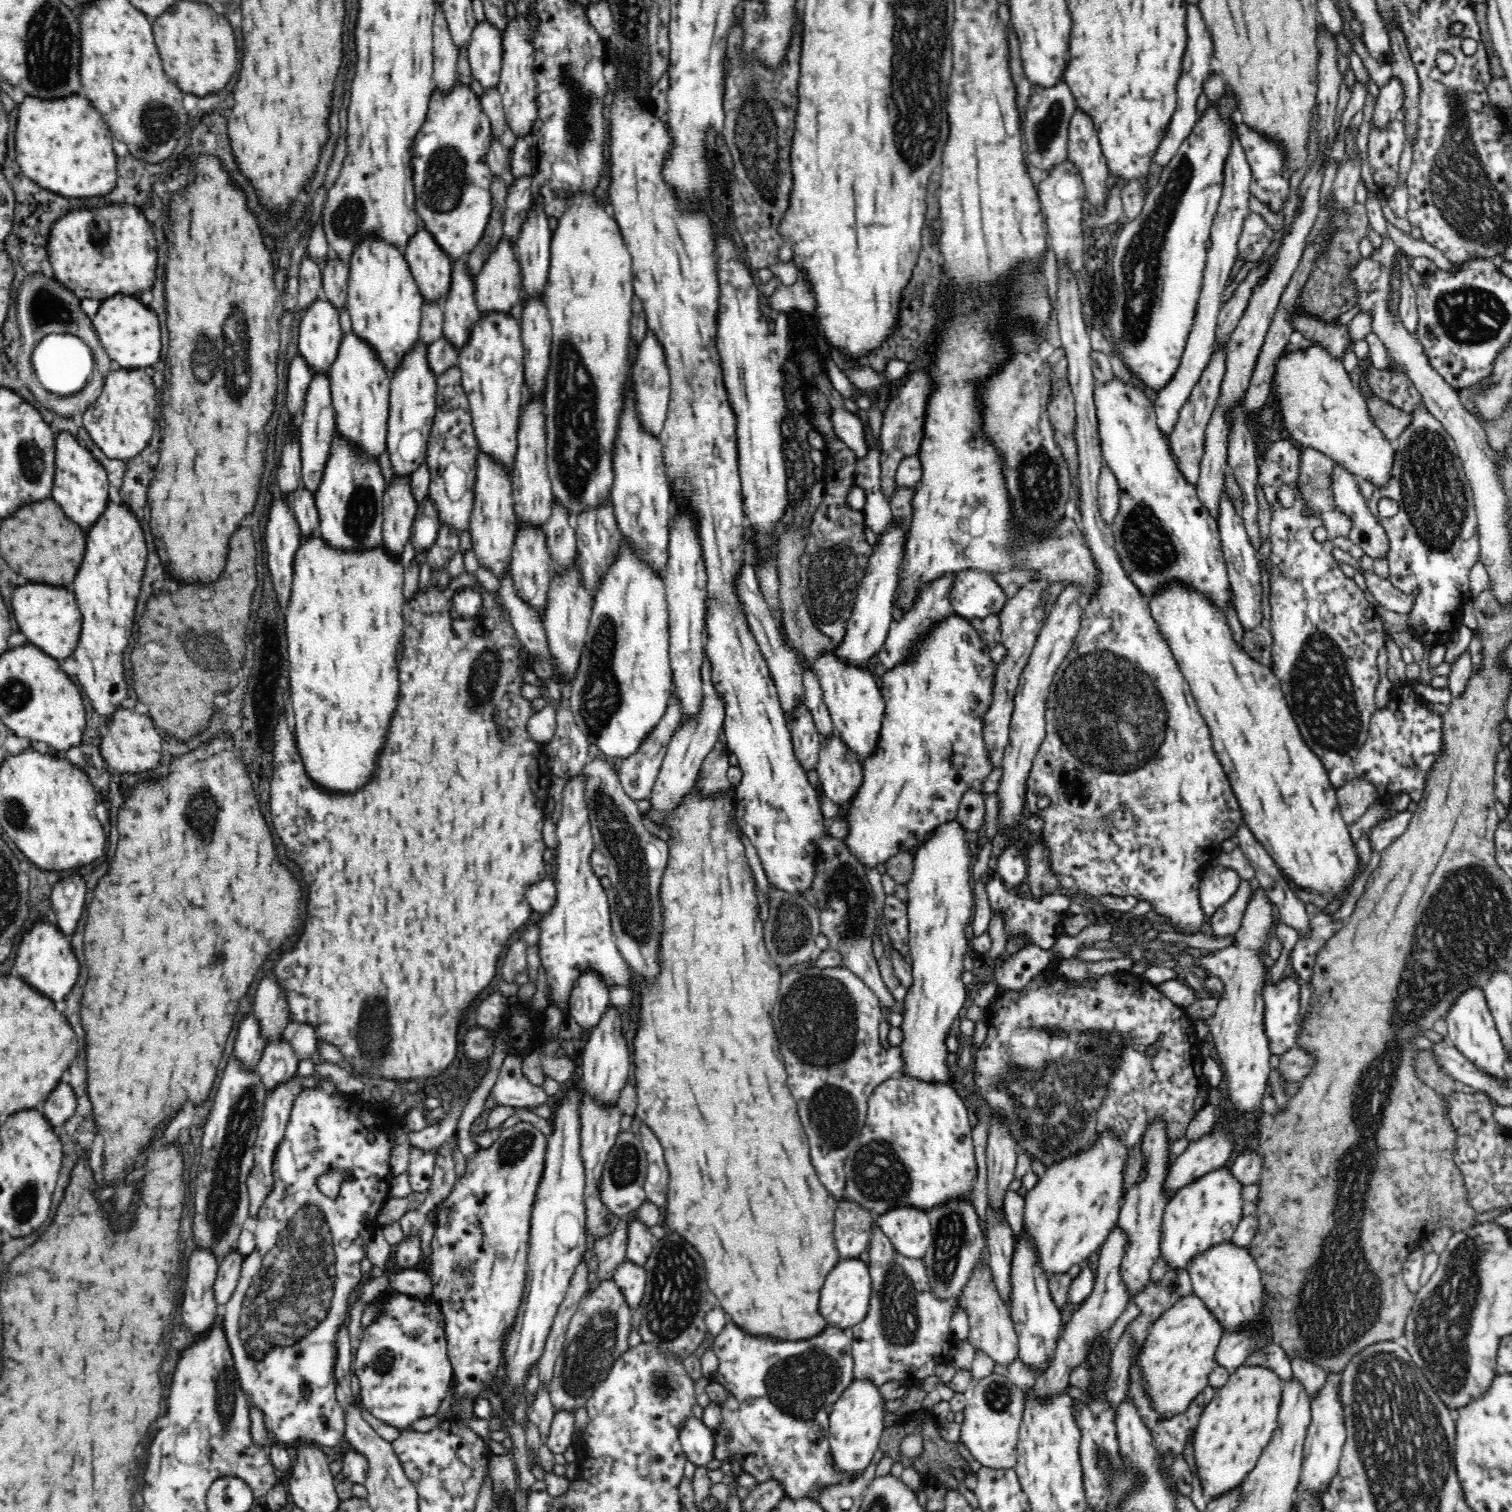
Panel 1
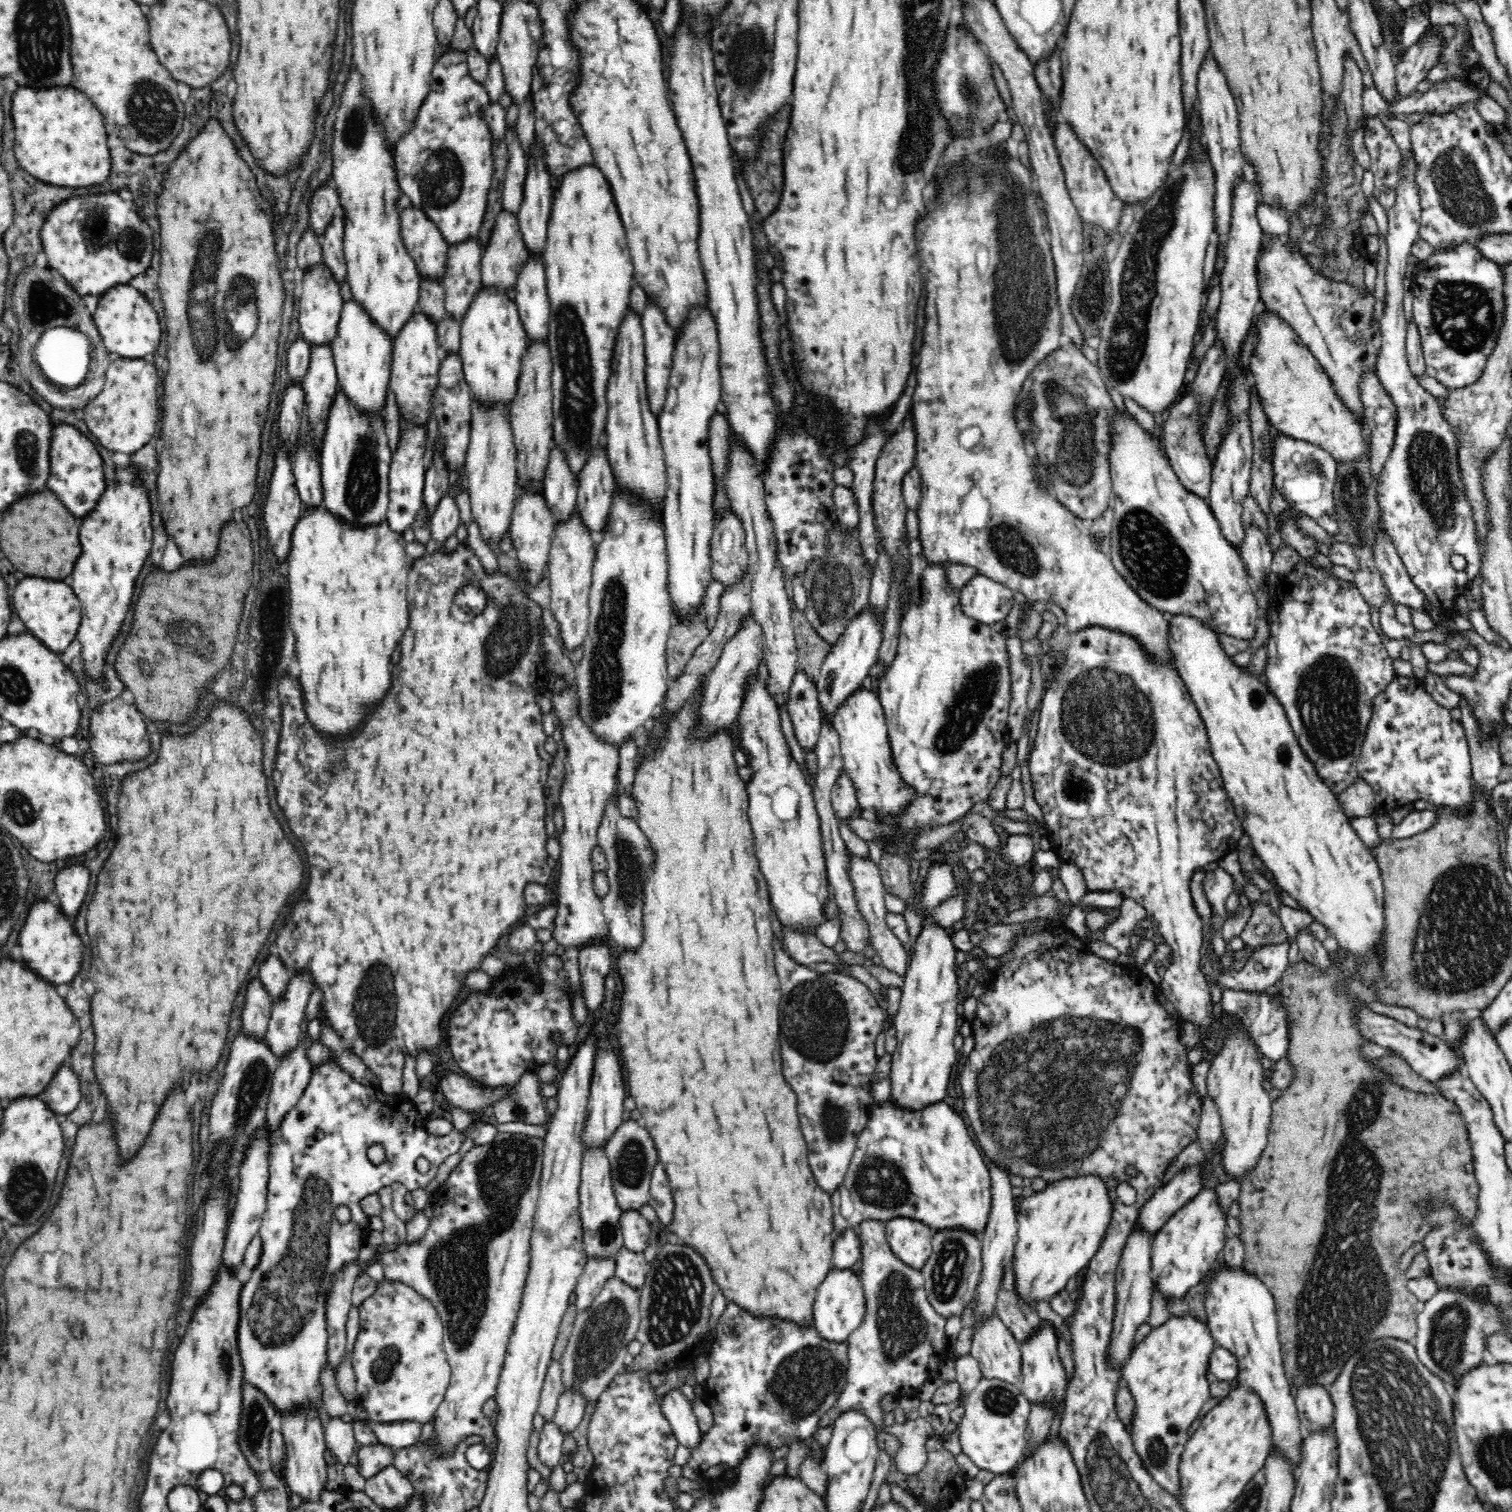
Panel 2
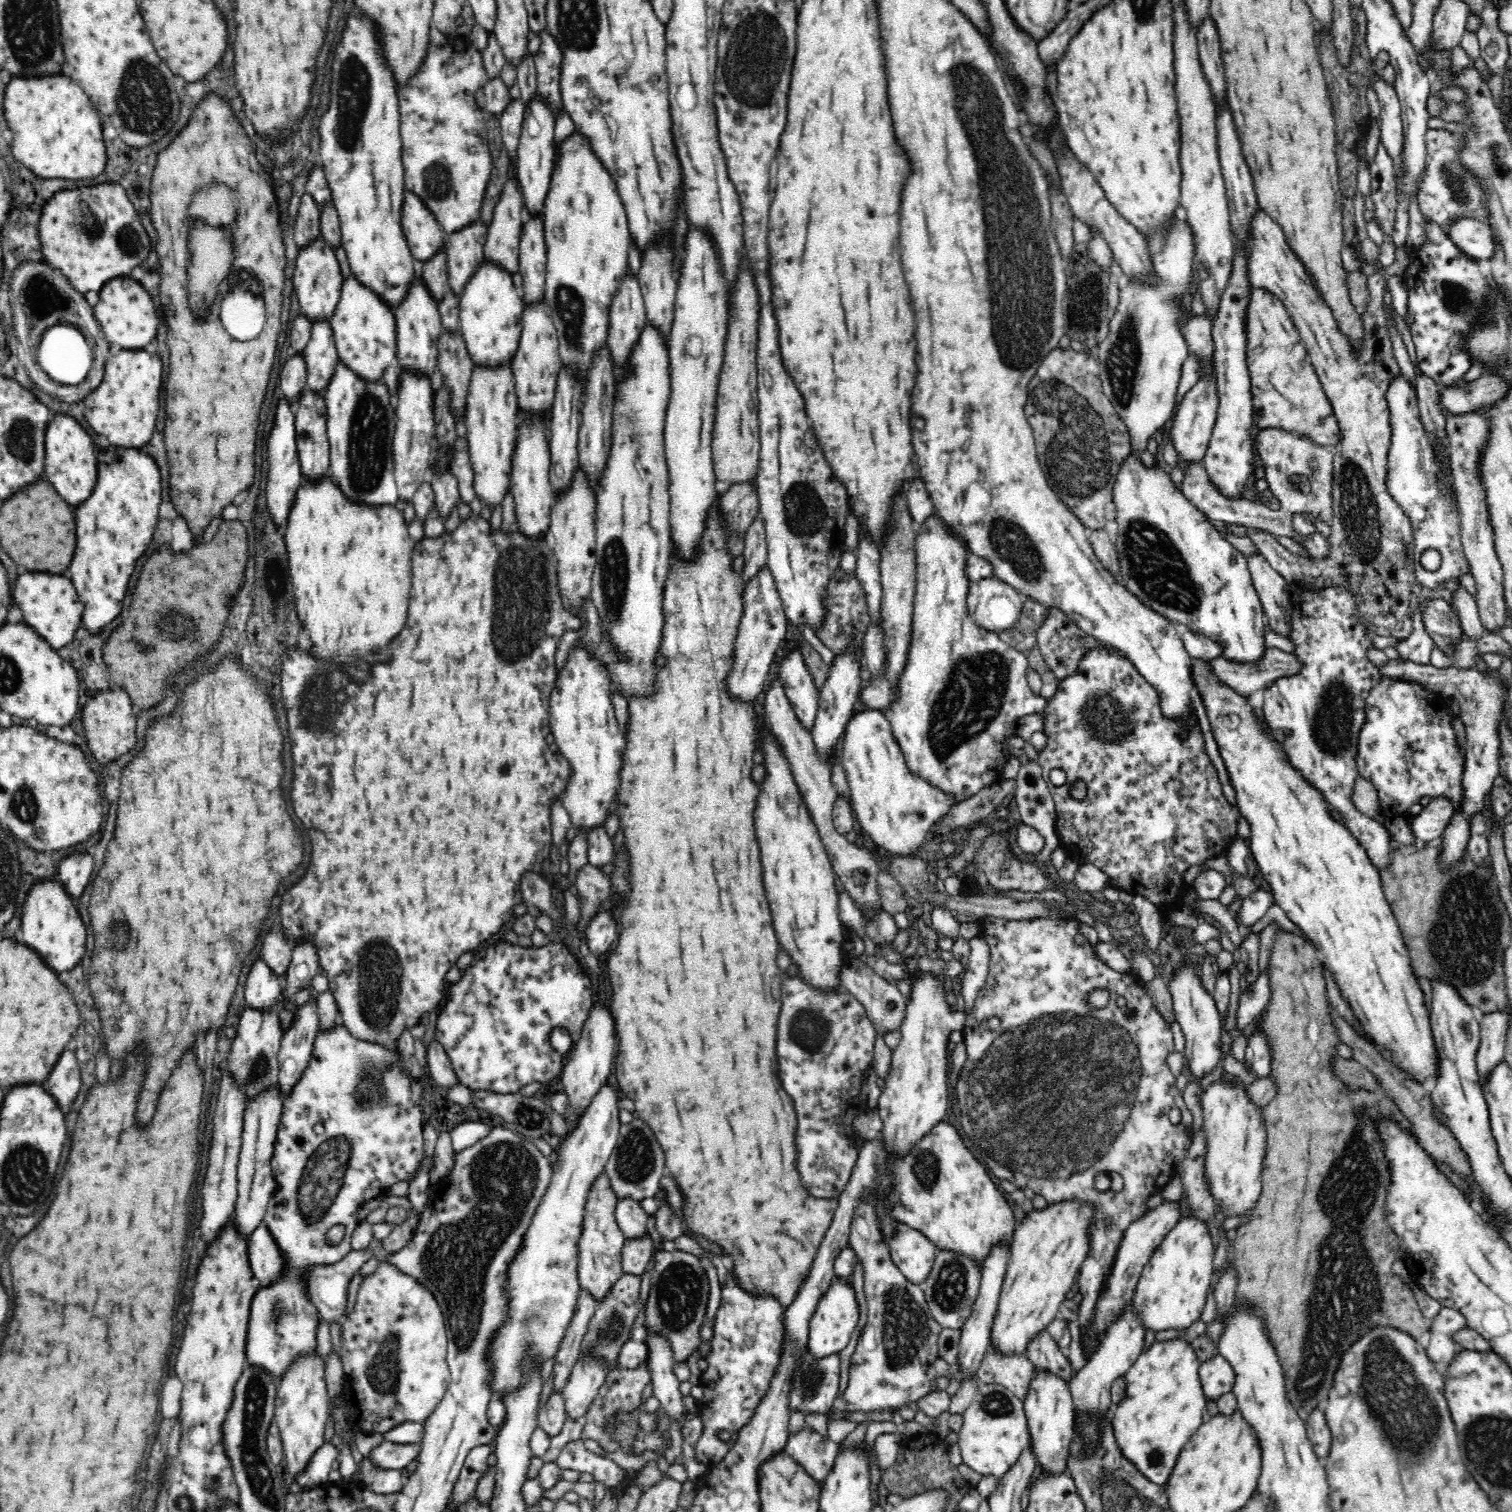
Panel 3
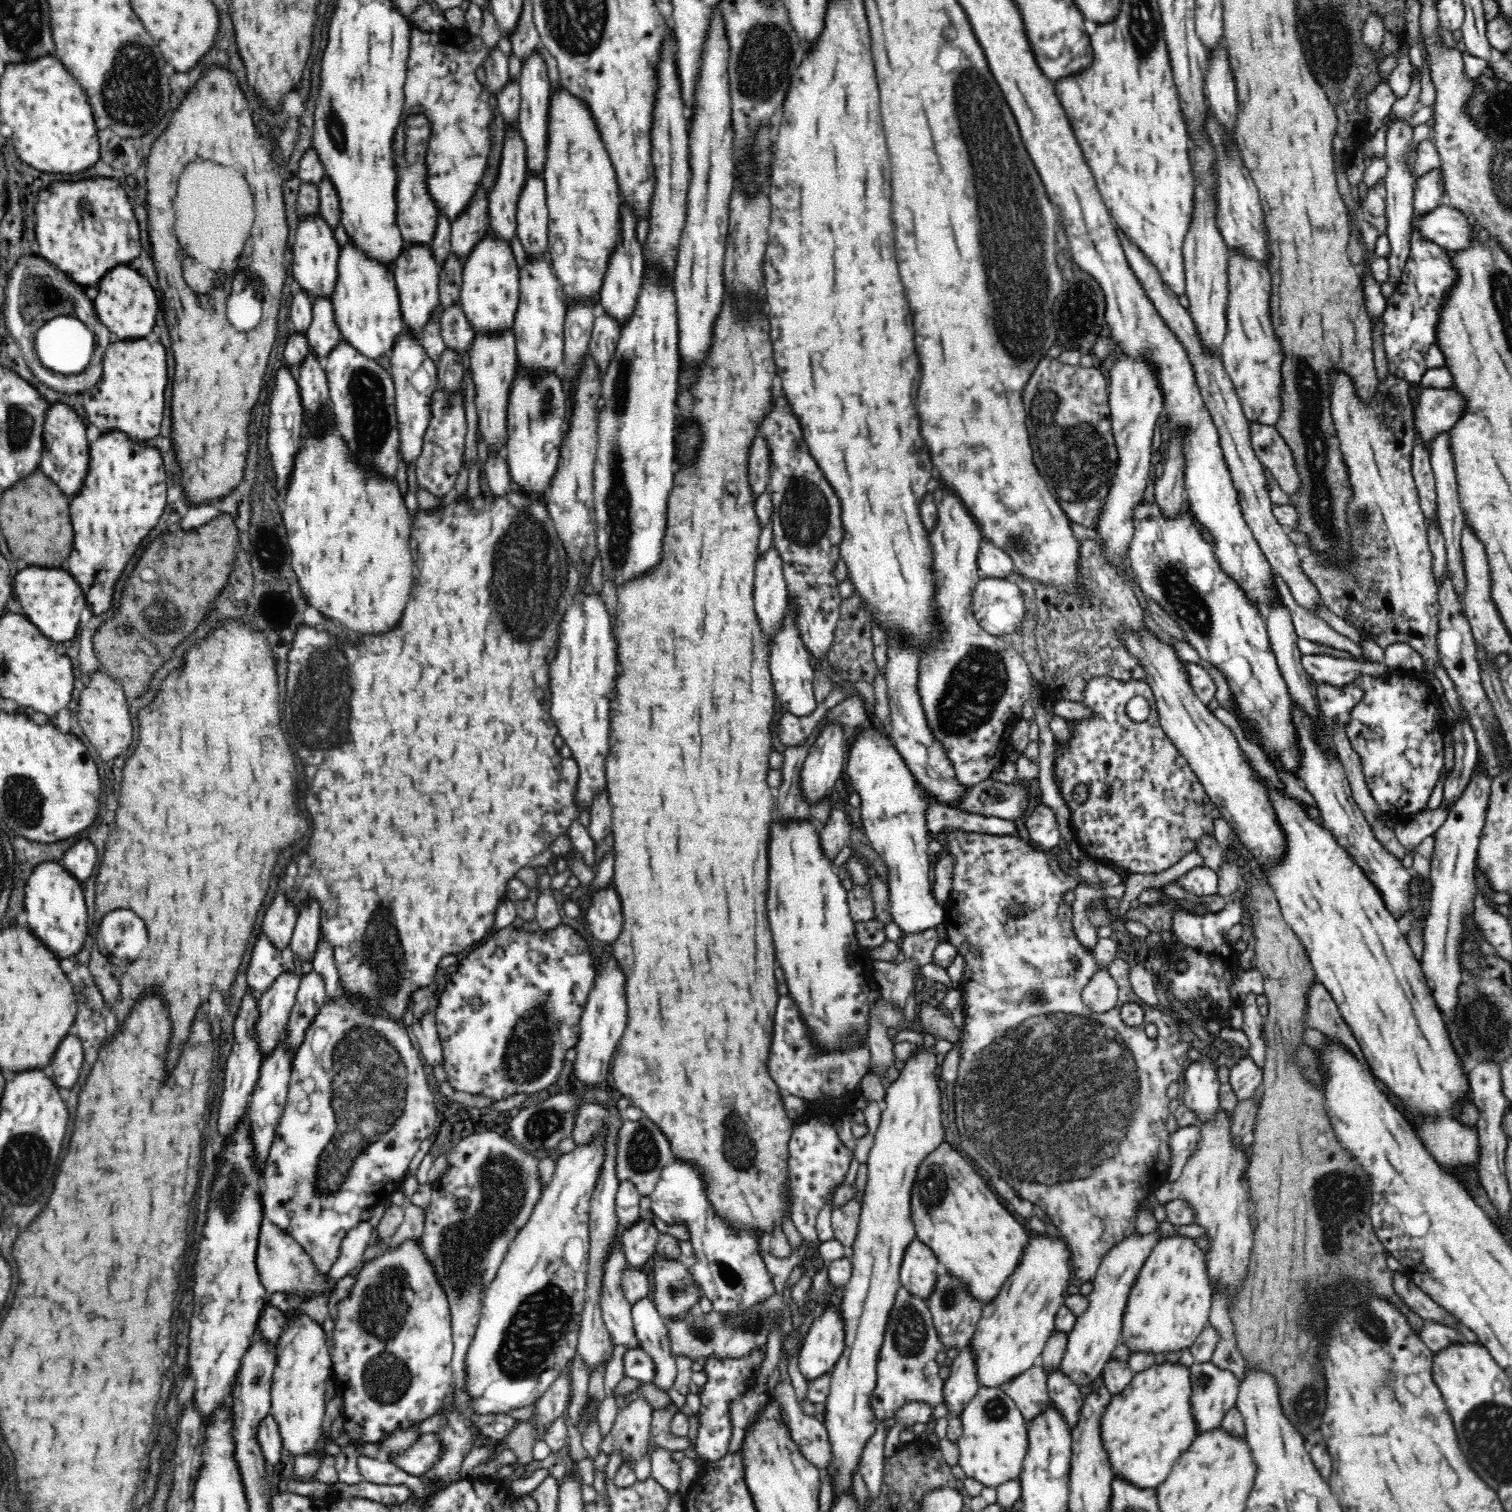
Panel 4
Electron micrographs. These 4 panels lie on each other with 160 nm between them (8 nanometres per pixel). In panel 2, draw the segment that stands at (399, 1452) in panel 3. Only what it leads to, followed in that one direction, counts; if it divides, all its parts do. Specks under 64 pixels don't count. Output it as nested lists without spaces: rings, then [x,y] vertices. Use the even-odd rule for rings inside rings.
[[[380,1442],[366,1444],[358,1450],[358,1467],[360,1475],[366,1479],[373,1478],[384,1468],[394,1464],[396,1450],[382,1445]]]

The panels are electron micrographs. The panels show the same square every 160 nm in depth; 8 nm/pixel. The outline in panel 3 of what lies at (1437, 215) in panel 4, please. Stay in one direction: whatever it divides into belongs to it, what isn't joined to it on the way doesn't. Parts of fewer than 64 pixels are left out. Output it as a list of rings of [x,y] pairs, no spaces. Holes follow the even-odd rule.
[[[1460,218],[1442,228],[1446,237],[1472,259],[1487,259],[1494,255],[1495,244],[1490,225],[1476,218]]]

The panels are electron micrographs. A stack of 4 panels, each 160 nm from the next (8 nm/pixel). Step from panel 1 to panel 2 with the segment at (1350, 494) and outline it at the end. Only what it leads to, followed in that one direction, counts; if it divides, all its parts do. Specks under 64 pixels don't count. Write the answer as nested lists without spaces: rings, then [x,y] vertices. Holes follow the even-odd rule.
[[[1386,533],[1380,535],[1377,540],[1375,561],[1392,600],[1429,615],[1429,602],[1426,601],[1426,595],[1412,583],[1411,576],[1398,556],[1392,539]]]

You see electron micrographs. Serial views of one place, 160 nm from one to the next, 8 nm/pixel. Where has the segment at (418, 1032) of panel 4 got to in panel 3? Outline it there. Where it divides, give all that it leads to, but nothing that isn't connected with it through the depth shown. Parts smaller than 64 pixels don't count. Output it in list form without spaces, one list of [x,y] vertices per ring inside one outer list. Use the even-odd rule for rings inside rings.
[[[432,1036],[430,1044],[426,1046],[427,1072],[429,1082],[436,1082],[442,1087],[459,1084],[451,1060],[445,1048]]]

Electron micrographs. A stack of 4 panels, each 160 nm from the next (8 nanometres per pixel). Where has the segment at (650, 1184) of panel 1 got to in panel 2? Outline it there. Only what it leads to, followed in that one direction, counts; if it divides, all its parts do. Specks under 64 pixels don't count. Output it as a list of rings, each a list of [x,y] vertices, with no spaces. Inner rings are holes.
[[[660,1161],[654,1167],[650,1196],[648,1204],[654,1208],[660,1222],[669,1228],[674,1216],[675,1202],[664,1165]]]

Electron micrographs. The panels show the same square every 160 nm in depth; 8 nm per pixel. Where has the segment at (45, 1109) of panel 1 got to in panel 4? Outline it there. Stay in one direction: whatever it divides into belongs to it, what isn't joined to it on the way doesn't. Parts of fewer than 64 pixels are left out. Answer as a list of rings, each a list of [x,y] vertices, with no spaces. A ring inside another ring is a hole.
[[[68,1034],[56,1050],[56,1056],[50,1060],[50,1066],[46,1070],[50,1070],[50,1077],[53,1081],[62,1086],[62,1088],[70,1088],[76,1084],[80,1070],[82,1070],[82,1060],[84,1060],[84,1050],[82,1050],[82,1042],[78,1036]]]

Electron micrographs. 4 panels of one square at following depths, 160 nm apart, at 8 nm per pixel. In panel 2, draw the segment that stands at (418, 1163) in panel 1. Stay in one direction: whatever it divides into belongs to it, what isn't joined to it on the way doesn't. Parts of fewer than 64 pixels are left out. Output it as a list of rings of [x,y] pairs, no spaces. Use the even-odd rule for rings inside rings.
[[[329,1047],[328,1050],[328,1061],[312,1068],[306,1090],[294,1108],[283,1116],[270,1137],[267,1210],[259,1228],[263,1251],[250,1280],[243,1284],[241,1290],[238,1350],[245,1382],[262,1390],[278,1413],[294,1411],[308,1400],[320,1409],[327,1448],[332,1451],[337,1463],[347,1467],[356,1450],[356,1434],[352,1424],[342,1422],[341,1418],[327,1419],[322,1407],[322,1386],[318,1374],[327,1360],[325,1306],[330,1276],[338,1268],[359,1258],[358,1250],[367,1244],[366,1237],[370,1234],[368,1217],[360,1208],[360,1200],[392,1183],[404,1184],[409,1191],[426,1188],[444,1159],[456,1154],[468,1138],[475,1145],[488,1144],[494,1140],[497,1130],[489,1123],[471,1122],[466,1130],[453,1128],[446,1136],[430,1134],[410,1097],[404,1093],[386,1094],[380,1086],[356,1081],[338,1065],[335,1050]],[[374,1144],[381,1144],[386,1152],[386,1159],[380,1165],[372,1164],[366,1155]],[[420,1156],[429,1162],[429,1170],[425,1174],[416,1169],[416,1160]],[[341,1206],[348,1207],[352,1213],[347,1224],[340,1224],[334,1217]]]

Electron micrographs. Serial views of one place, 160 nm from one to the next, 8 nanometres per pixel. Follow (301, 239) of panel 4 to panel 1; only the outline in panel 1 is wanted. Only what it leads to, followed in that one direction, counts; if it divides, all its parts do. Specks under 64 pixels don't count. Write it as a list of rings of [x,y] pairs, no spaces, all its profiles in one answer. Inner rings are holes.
[[[323,295],[319,296],[308,306],[306,312],[302,314],[299,324],[298,350],[311,368],[311,372],[316,376],[323,373],[328,376],[330,366],[337,358],[338,348],[342,342],[342,326],[340,325],[340,308],[336,308]]]

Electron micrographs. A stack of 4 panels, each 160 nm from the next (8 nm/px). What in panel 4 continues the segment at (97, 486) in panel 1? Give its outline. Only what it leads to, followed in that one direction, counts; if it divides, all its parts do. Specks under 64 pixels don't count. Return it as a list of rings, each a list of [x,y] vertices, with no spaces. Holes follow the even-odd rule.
[[[54,404],[46,412],[46,422],[43,422],[43,452],[40,468],[46,476],[50,476],[64,494],[74,496],[82,488],[82,482],[88,474],[89,440],[87,439],[86,424],[82,418],[66,404]]]

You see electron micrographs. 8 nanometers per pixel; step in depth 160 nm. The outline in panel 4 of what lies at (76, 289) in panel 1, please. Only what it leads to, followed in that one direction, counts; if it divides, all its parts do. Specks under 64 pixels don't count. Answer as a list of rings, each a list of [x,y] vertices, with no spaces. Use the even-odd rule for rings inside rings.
[[[94,178],[80,182],[54,182],[38,194],[36,238],[40,256],[54,262],[74,282],[98,286],[102,276],[140,254],[140,229],[133,203],[125,188],[114,178]],[[60,244],[60,252],[50,252]]]

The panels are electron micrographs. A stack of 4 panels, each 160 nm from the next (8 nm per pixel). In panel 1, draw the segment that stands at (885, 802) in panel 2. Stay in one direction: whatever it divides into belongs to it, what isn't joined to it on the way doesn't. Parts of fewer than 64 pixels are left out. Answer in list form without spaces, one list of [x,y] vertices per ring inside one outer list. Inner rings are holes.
[[[835,649],[823,651],[823,654],[815,659],[813,668],[819,678],[823,701],[829,710],[835,731],[864,764],[874,752],[879,739],[879,731],[882,730],[885,702],[881,687],[872,673],[863,670],[861,666],[846,663]]]

